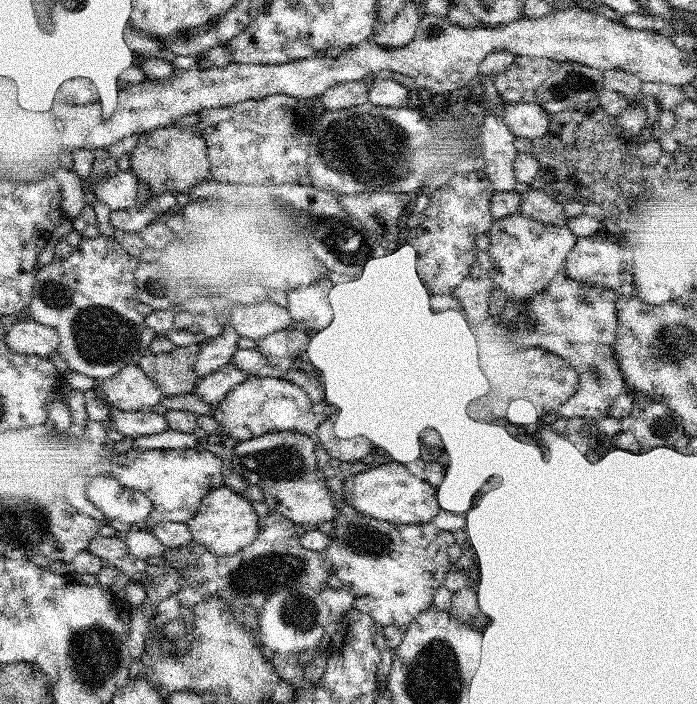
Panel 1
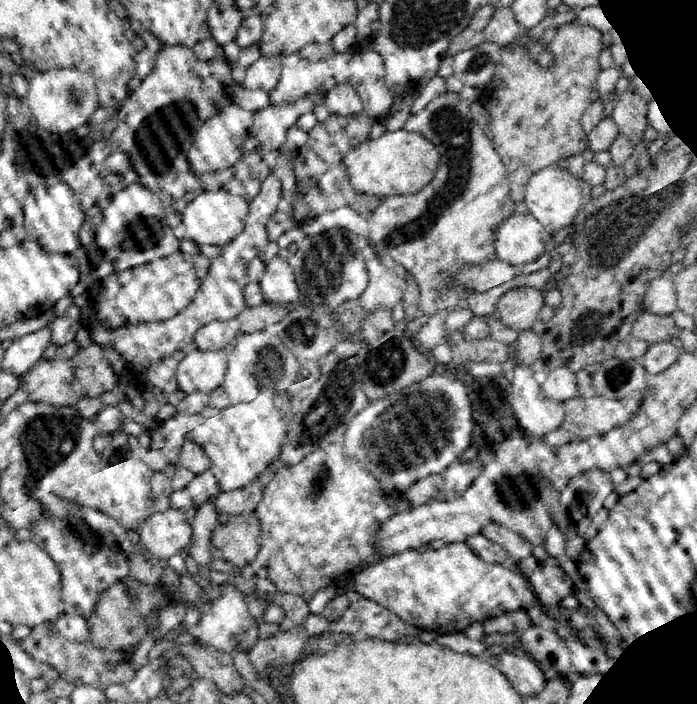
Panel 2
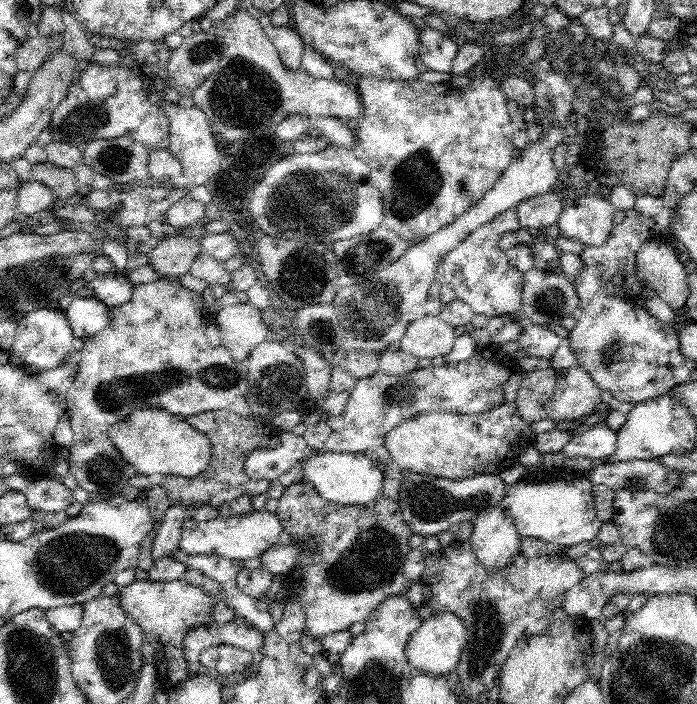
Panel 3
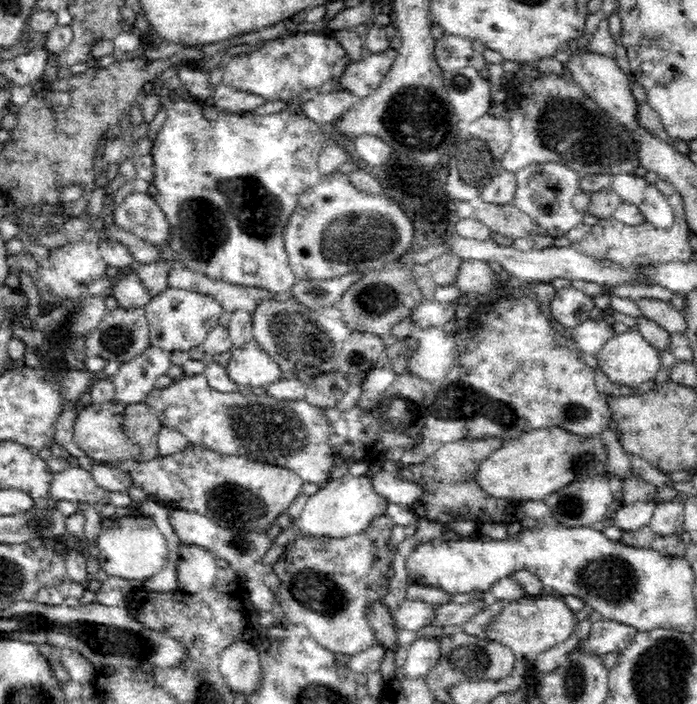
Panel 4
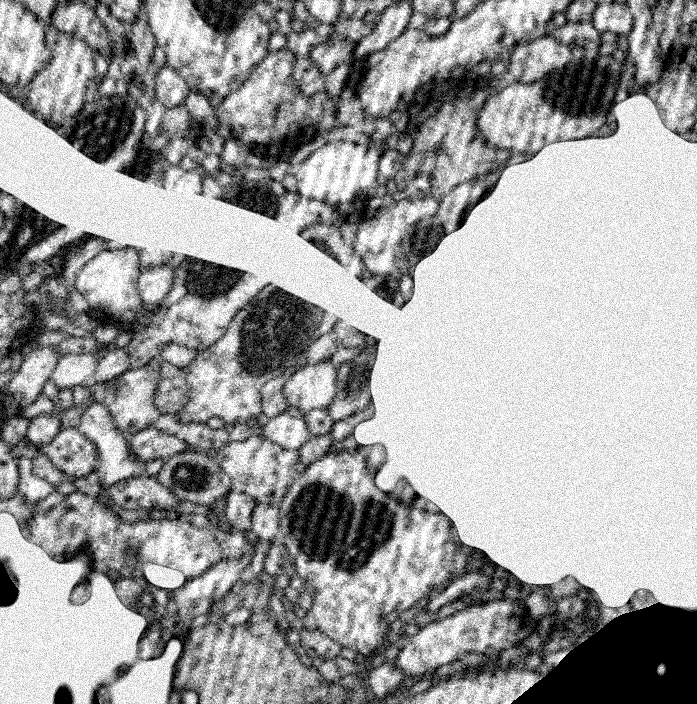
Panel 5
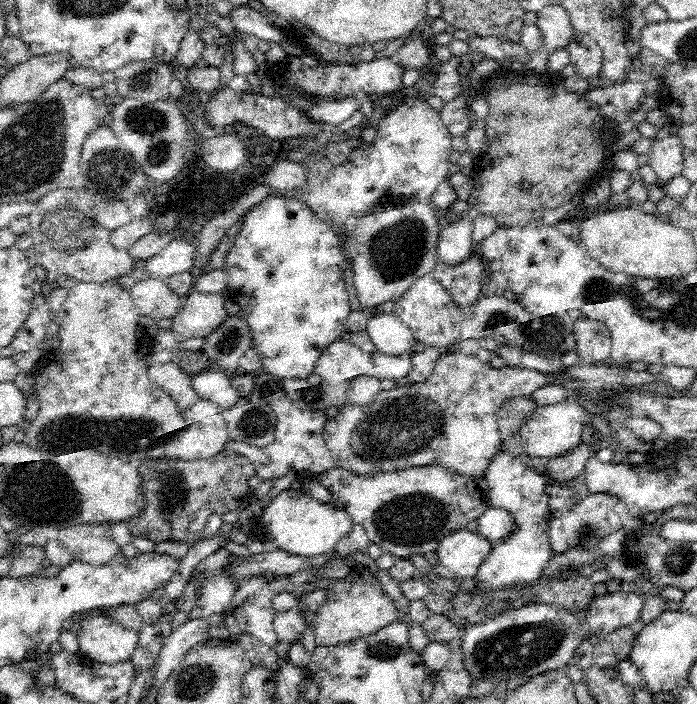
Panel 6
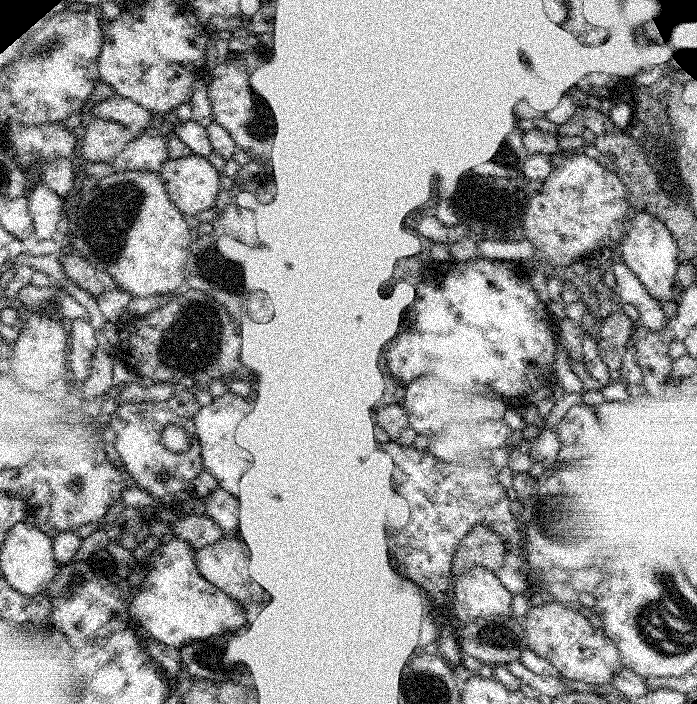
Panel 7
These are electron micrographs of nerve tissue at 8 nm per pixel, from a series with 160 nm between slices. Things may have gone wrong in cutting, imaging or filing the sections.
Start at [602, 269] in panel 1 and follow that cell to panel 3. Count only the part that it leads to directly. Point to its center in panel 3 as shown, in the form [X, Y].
[87, 316]

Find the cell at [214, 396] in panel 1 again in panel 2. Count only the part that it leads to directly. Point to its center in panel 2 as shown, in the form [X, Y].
[220, 297]

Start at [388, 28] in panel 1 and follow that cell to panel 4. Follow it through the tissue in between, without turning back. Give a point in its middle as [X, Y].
[361, 78]

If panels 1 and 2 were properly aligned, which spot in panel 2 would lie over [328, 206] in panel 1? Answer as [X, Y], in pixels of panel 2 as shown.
[348, 407]

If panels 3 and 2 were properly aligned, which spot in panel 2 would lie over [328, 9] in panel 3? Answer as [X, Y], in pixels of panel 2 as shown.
[483, 607]

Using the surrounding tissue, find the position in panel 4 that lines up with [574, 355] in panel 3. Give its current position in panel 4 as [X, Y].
[104, 399]

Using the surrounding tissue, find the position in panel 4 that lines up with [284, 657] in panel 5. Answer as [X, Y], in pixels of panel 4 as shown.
[98, 129]

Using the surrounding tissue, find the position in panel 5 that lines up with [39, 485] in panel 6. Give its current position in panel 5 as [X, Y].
[594, 96]

